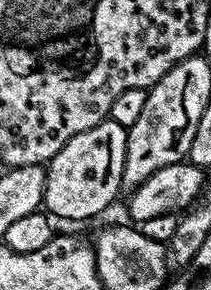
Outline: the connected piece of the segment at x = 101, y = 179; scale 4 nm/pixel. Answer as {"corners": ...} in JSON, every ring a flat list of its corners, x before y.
{"corners":[[109,117,86,133,70,137,46,164,43,210,57,220,92,219,102,214,122,191,127,135,128,128]]}

